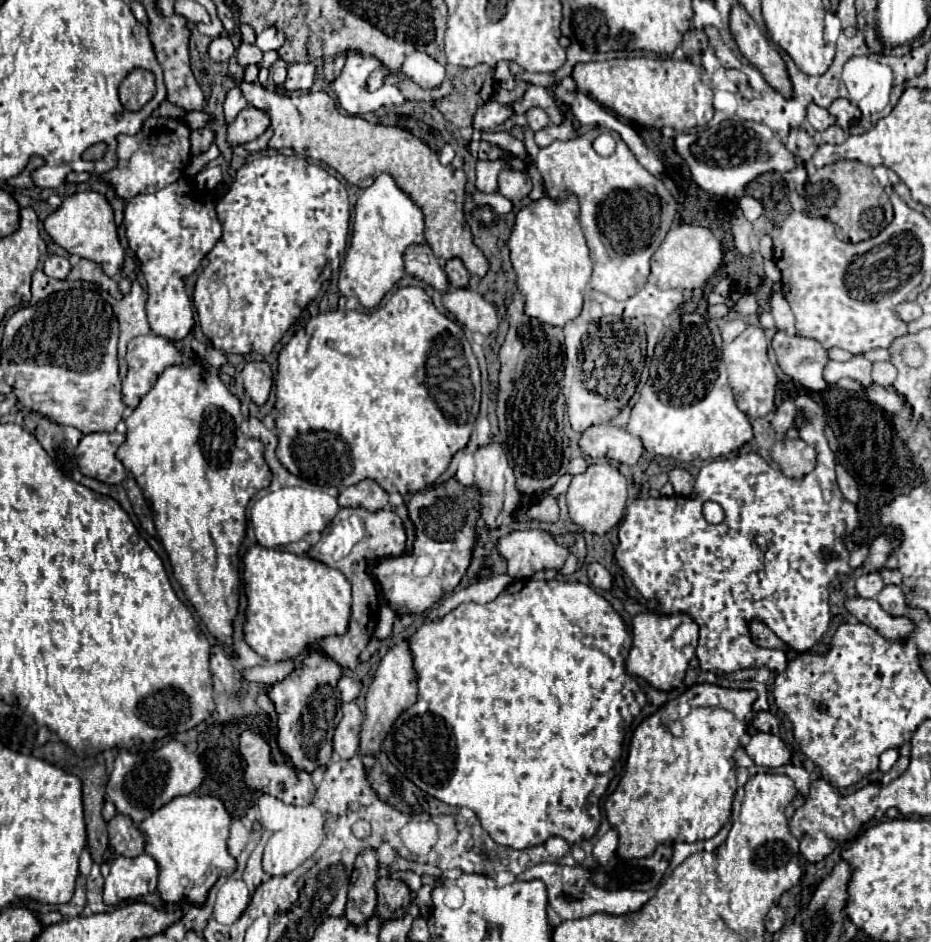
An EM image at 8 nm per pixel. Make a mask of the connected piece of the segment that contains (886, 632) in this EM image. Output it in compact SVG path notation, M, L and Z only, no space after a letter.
M857 596L857 598L849 598L845 606L853 616L857 616L859 622L871 626L891 642L903 642L915 630L915 624L907 616L891 616L879 606L877 600L867 600Z

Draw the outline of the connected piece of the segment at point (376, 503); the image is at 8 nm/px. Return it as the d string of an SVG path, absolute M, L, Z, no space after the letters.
M363 480L355 486L343 488L341 494L337 496L339 506L349 506L349 508L365 508L369 512L377 512L387 508L389 504L389 494L375 482L375 480Z

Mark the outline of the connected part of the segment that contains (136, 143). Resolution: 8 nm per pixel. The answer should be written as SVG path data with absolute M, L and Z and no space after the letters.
M147 118L143 124L143 130L137 136L119 136L119 164L109 174L103 174L101 178L105 182L111 182L115 186L115 192L131 200L137 194L143 192L157 192L175 180L181 178L183 168L191 162L189 152L189 126L183 120L173 118Z

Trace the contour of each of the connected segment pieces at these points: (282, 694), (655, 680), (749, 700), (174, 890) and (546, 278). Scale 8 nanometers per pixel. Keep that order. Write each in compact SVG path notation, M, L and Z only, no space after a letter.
M311 652L299 670L287 676L283 682L277 682L269 690L269 698L275 704L277 712L277 744L287 754L289 762L297 770L313 774L321 766L325 768L333 754L333 732L339 724L339 706L341 700L335 694L337 682L343 670L337 662L323 654Z
M639 614L633 618L633 648L627 656L627 672L643 678L653 688L669 692L683 684L689 660L695 656L699 626L687 614Z
M695 684L685 692L691 712L681 720L683 736L675 738L661 722L659 712L645 718L633 732L629 758L626 760L625 776L617 790L605 800L605 812L609 824L619 834L619 858L645 858L655 852L657 844L673 842L697 842L713 838L731 814L731 802L737 790L733 752L739 746L739 738L745 732L745 718L757 698L755 690L729 690L715 684Z
M177 796L147 820L139 824L145 834L145 852L159 866L159 896L165 902L187 900L193 906L203 906L207 892L221 876L231 876L237 868L235 858L227 852L229 814L219 798L213 796Z
M545 196L519 210L515 218L515 228L509 238L509 250L511 250L513 270L517 274L519 292L525 294L527 316L537 318L539 322L551 326L563 326L579 316L583 306L583 292L589 284L593 262L589 258L585 236L579 226L579 202L575 200L575 196L569 196L565 202L555 202L549 196Z

